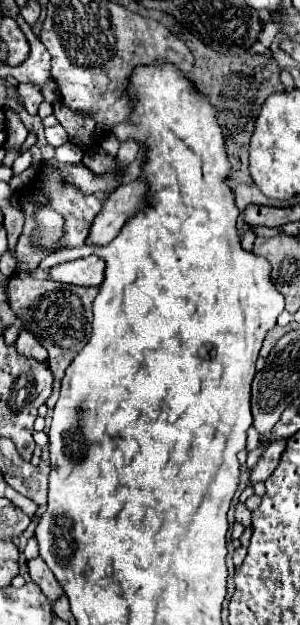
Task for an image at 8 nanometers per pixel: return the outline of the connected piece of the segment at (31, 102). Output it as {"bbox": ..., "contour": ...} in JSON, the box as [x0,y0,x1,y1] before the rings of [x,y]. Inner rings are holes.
{"bbox":[19,84,43,116],"contour":[[[19,84],[19,96],[21,96],[21,100],[23,100],[25,110],[35,116],[39,104],[43,102],[43,96],[41,96],[39,88],[33,86],[33,84]]]}

